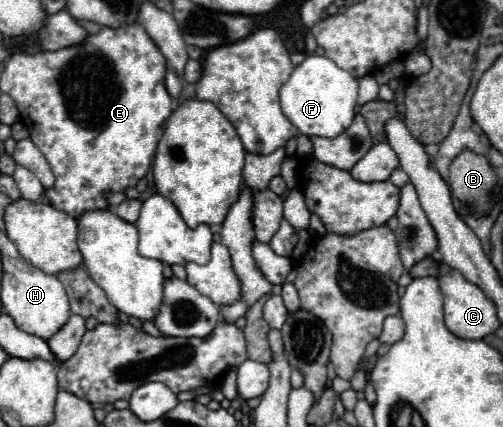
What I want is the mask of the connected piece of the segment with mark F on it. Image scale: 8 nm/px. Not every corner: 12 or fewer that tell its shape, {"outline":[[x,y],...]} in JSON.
{"outline":[[306,55],[281,88],[301,134],[333,138],[353,122],[359,80]]}

